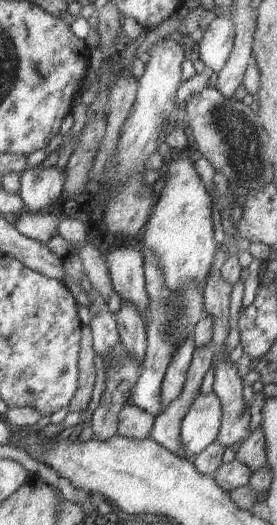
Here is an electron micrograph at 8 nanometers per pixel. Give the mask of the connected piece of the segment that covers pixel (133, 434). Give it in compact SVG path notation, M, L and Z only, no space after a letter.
M132 402L120 410L118 419L117 433L133 440L148 438L155 422L153 415Z

